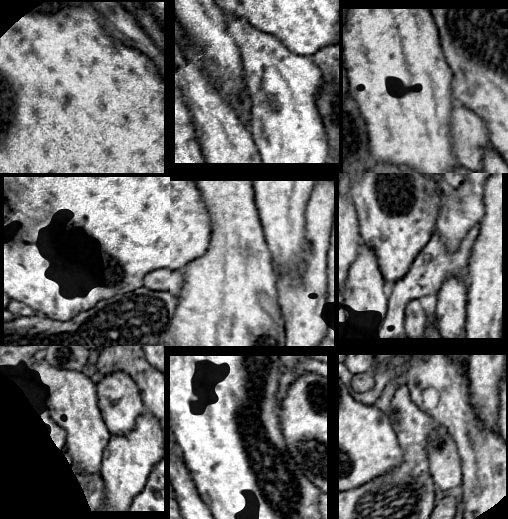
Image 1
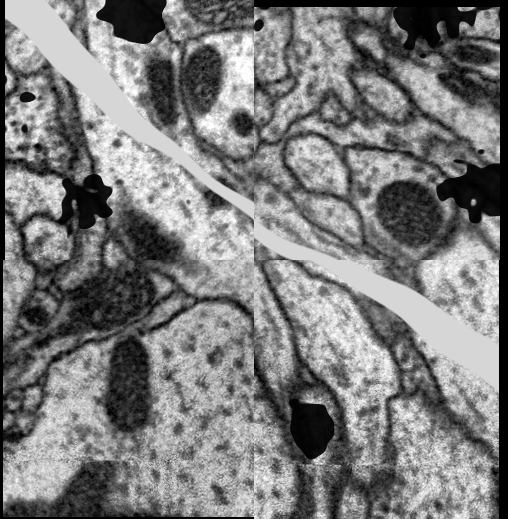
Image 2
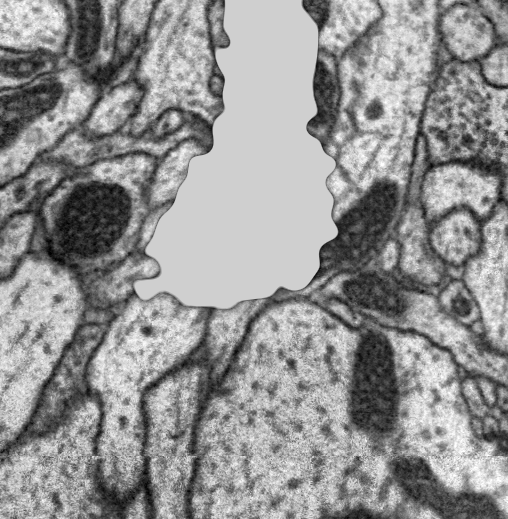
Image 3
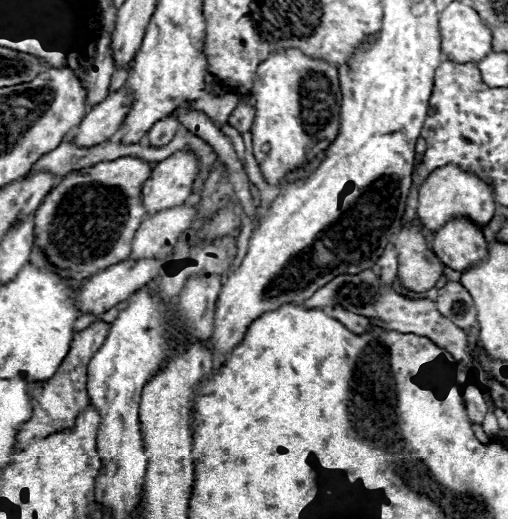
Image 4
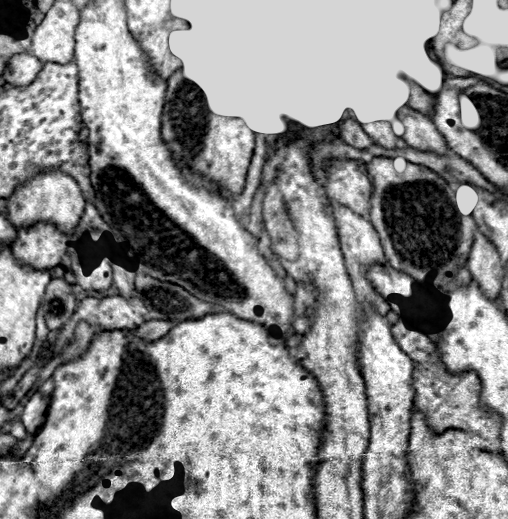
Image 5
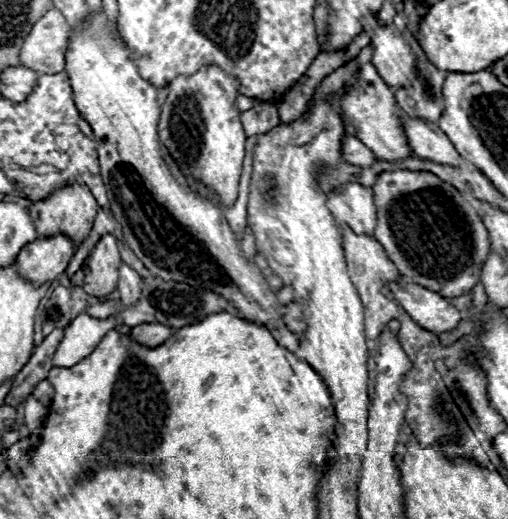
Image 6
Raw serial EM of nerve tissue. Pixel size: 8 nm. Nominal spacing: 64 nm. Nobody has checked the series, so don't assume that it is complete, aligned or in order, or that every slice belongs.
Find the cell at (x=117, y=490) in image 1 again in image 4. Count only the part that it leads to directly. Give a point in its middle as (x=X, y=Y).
(x=449, y=193)

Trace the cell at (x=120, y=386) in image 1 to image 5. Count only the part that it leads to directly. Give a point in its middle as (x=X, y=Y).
(x=38, y=248)

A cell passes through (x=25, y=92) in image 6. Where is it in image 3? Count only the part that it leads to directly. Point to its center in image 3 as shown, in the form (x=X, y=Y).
(x=504, y=67)

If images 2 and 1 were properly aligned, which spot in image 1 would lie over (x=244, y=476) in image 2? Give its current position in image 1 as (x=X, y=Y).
(x=101, y=105)

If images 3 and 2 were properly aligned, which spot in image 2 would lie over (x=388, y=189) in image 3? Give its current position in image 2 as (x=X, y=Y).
(x=116, y=198)

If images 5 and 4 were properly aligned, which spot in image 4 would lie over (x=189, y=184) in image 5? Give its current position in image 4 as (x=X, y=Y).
(x=315, y=185)

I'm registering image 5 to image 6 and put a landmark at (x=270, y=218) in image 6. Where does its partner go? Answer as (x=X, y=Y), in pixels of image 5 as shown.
(x=276, y=213)

